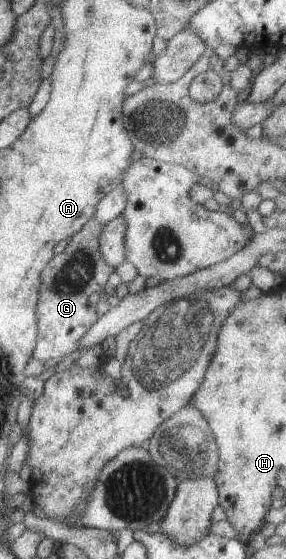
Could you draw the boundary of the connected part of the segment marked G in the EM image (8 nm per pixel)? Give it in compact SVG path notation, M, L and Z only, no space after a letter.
M93 216L76 233L62 253L58 253L44 267L40 275L40 298L36 307L38 338L33 358L45 362L49 359L61 361L78 349L78 341L98 321L96 305L101 301L100 293L105 289L110 275L115 271L100 254L100 237L105 225Z

